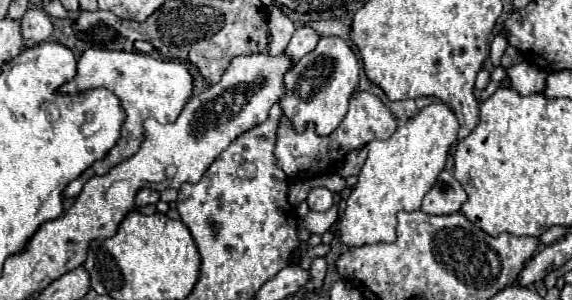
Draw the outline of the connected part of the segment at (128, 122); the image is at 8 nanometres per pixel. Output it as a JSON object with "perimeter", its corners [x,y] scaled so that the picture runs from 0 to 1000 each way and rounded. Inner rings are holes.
{"perimeter":[[[156,160],[135,207],[135,253],[110,280],[103,293],[103,307],[110,313],[131,313],[142,300],[156,300],[156,293],[191,293],[201,313],[208,313],[215,360],[222,373],[215,433],[212,433],[212,467],[205,473],[205,487],[173,540],[166,540],[156,567],[149,567],[135,600],[128,600],[117,627],[114,627],[114,653],[128,660],[142,640],[145,613],[170,580],[184,580],[191,573],[198,553],[205,553],[208,540],[222,533],[226,520],[233,520],[243,487],[253,467],[253,427],[250,407],[257,393],[271,393],[274,407],[306,407],[320,367],[320,353],[327,347],[327,333],[337,313],[337,253],[330,247],[327,220],[316,200],[278,200],[264,180],[247,180],[247,173],[205,173],[205,167],[170,167],[170,160]]]}

